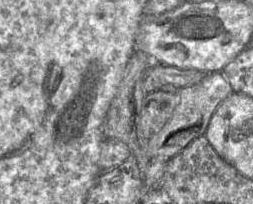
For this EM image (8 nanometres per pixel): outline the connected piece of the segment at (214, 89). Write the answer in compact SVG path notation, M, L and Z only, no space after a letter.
M222 70L222 72L208 73L200 83L180 88L174 93L178 96L178 104L172 117L159 133L148 140L148 152L151 158L168 161L193 140L203 136L213 113L233 93L233 89Z

